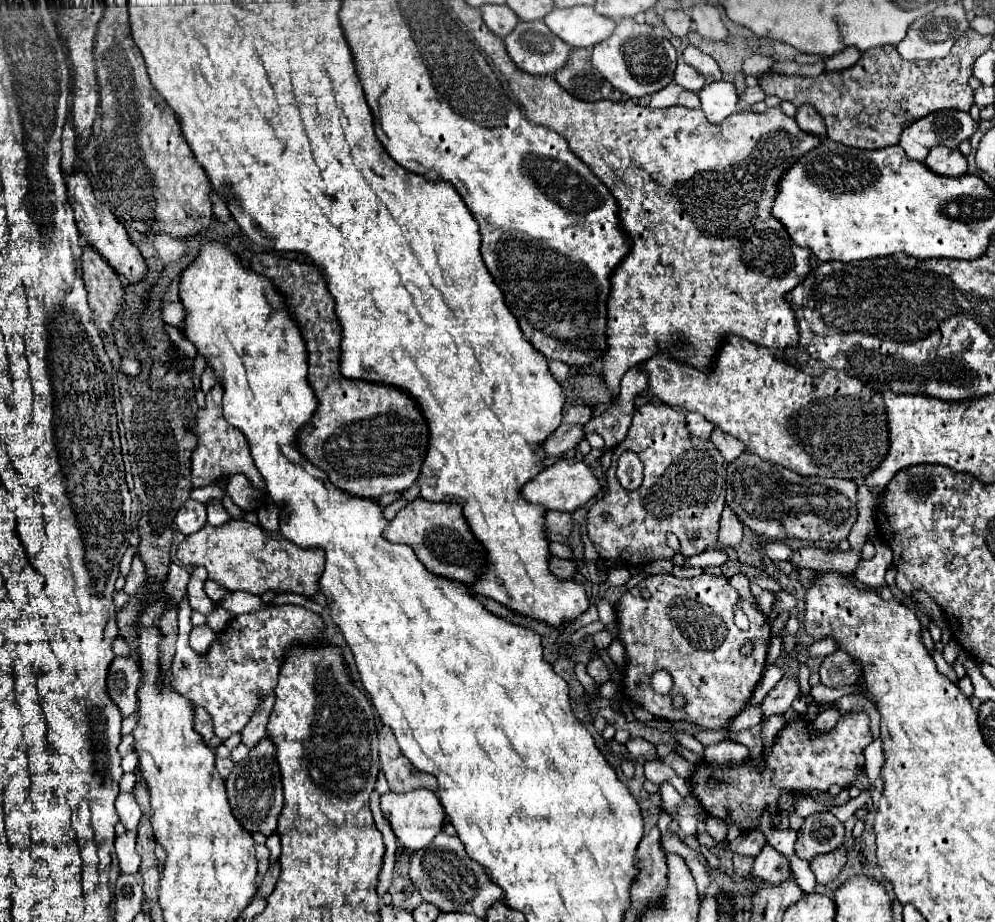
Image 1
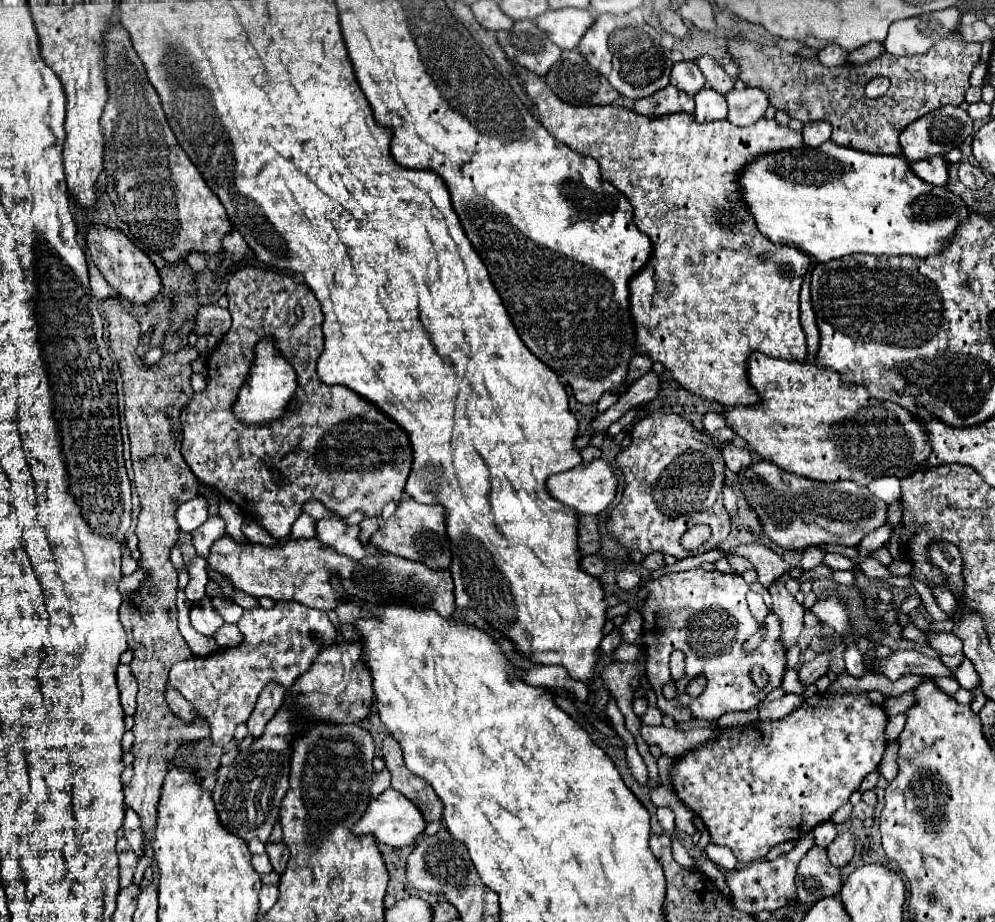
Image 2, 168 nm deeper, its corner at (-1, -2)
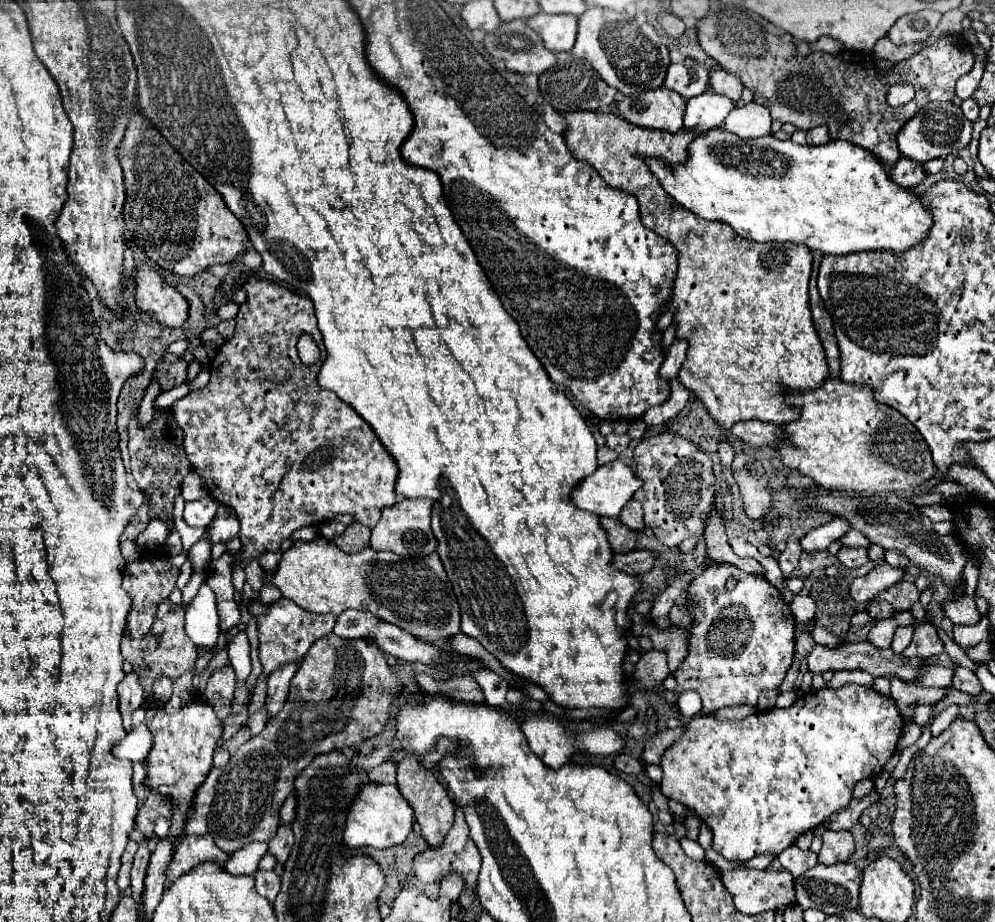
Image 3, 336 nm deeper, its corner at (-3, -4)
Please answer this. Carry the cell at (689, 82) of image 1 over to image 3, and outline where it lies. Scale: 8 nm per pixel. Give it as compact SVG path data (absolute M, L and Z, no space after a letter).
M685 59L681 63L671 63L665 77L665 87L677 91L683 99L701 95L707 89L709 73L695 59Z

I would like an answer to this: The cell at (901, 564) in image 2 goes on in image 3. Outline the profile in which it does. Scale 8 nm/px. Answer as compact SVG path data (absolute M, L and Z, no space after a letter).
M967 595L963 601L953 601L953 599L945 599L945 603L941 603L941 609L945 613L945 617L949 617L955 625L957 623L965 623L965 625L973 625L979 619L979 611L975 607L975 601L971 595Z

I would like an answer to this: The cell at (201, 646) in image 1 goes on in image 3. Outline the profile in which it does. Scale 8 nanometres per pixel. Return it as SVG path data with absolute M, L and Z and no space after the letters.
M207 583L185 609L185 631L197 647L213 647L219 639L219 613L215 593Z

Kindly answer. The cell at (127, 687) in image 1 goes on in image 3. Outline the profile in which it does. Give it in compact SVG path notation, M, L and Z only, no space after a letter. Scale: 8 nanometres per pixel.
M129 673L119 683L119 709L123 717L131 717L133 711L141 707L141 703L143 703L143 689L139 689L135 673Z

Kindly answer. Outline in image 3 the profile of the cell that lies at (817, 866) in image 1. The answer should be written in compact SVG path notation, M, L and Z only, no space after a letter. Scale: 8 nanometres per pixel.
M821 825L821 829L815 829L813 835L823 841L823 847L819 851L819 863L823 865L849 861L851 853L855 851L853 837L849 831L829 831Z

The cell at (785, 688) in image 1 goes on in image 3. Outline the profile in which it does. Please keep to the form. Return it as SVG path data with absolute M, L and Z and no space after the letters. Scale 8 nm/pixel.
M869 641L863 643L843 643L839 647L823 647L823 645L815 645L815 649L811 651L811 655L807 657L809 663L809 673L811 675L825 675L827 671L843 671L843 669L861 669L871 673L873 677L883 677L883 675L895 675L907 683L913 683L917 679L917 671L919 667L925 665L923 659L913 657L911 661L901 659L899 655L895 655L891 649L881 651L877 647L873 647Z

